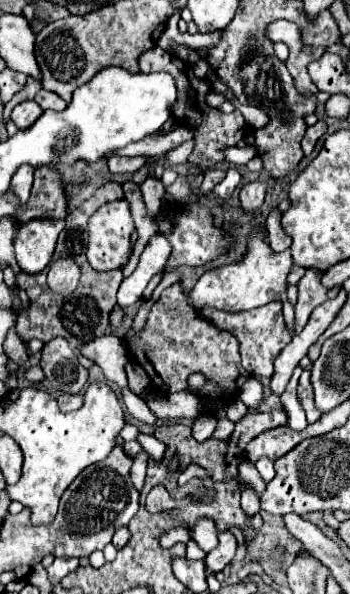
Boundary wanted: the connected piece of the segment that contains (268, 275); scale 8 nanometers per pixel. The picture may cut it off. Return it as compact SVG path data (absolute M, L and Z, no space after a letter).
M255 225L251 229L251 237L247 241L245 257L241 261L205 271L191 291L191 301L195 307L213 305L213 307L225 309L225 311L245 311L245 309L255 309L255 307L265 305L269 301L281 299L285 325L292 332L293 327L295 327L293 325L295 313L293 313L293 305L287 301L287 295L285 295L287 275L291 271L291 265L293 265L291 251L275 253L267 241L267 229L261 225Z

